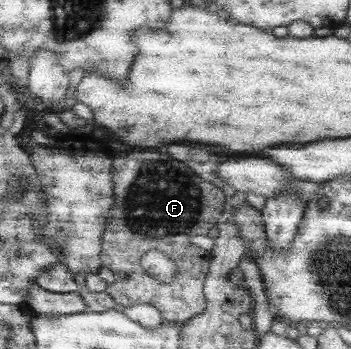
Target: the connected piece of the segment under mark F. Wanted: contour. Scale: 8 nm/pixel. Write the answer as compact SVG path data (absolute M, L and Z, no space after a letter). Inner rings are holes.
M132 152L128 156L116 156L114 160L113 181L115 184L115 199L113 217L109 220L103 236L103 264L110 269L115 281L108 285L107 291L117 304L124 307L133 304L149 304L160 310L164 322L184 324L191 318L205 312L207 297L205 284L211 267L210 251L198 248L192 244L191 238L196 235L206 235L218 224L223 216L227 197L224 192L212 184L196 176L186 164L170 158L160 152ZM150 251L166 253L177 264L175 279L166 284L150 276L146 268L140 268L140 258Z

